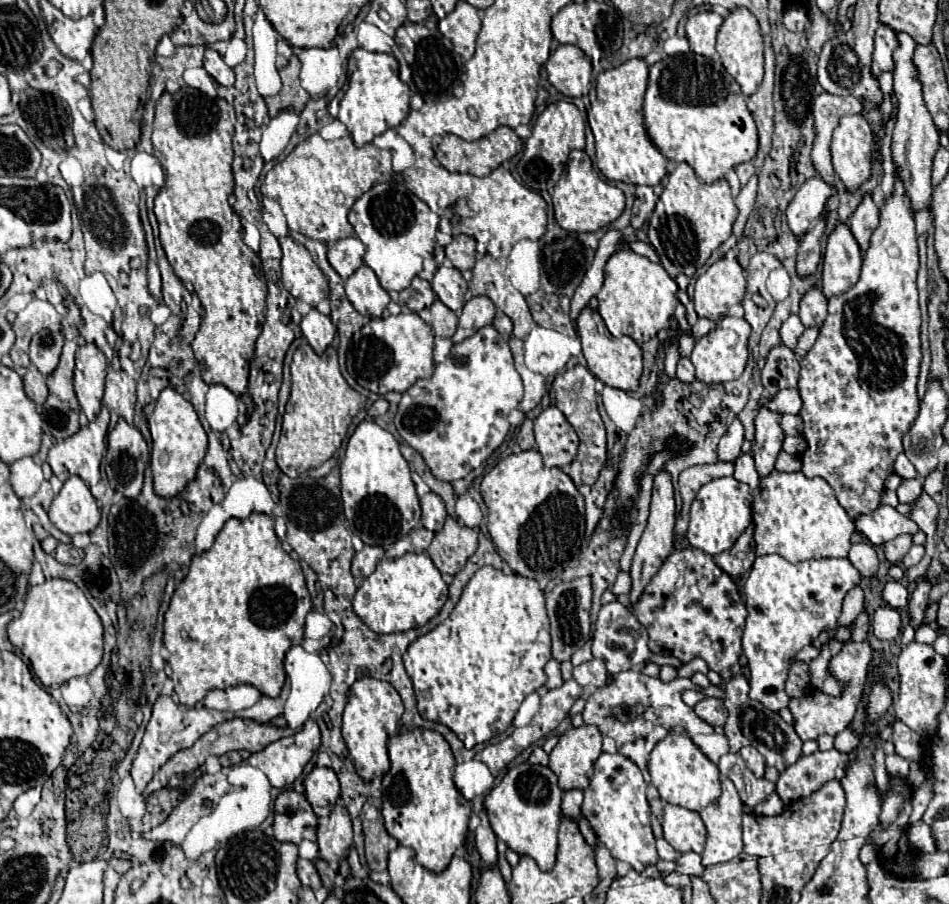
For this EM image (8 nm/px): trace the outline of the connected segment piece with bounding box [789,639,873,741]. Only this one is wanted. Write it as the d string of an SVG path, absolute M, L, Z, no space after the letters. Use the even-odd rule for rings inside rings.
M847 641L841 651L831 657L829 661L829 673L831 677L835 677L841 683L841 693L837 697L823 693L821 689L813 689L807 697L799 697L799 699L791 699L789 701L789 711L793 715L793 727L795 733L801 739L817 739L819 735L827 733L827 735L837 735L841 733L855 717L857 705L863 697L863 689L865 689L865 681L869 675L869 667L871 667L871 645L869 641Z

